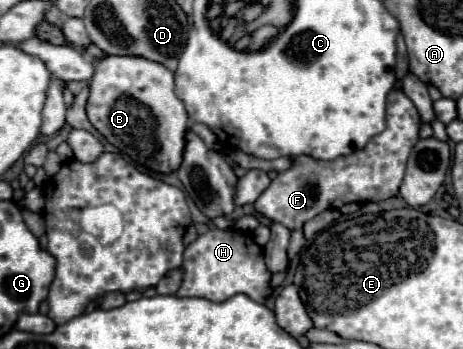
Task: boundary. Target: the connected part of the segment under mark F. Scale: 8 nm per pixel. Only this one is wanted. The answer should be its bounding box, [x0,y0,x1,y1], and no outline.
[255,89,419,231]

